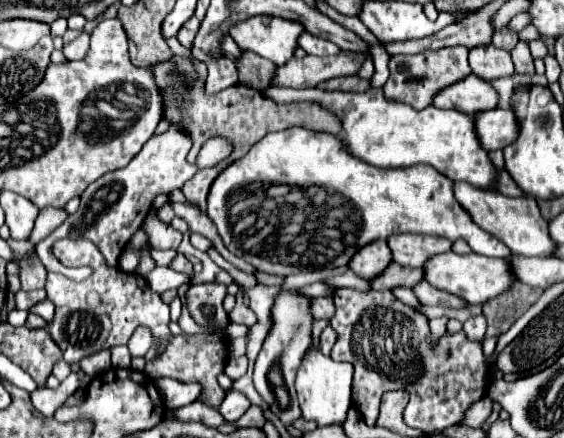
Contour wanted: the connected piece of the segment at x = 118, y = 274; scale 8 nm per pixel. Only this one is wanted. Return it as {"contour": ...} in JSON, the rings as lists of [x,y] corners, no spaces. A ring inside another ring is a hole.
{"contour":[[[60,239],[54,243],[52,251],[64,265],[88,265],[94,269],[92,275],[82,283],[74,283],[64,275],[48,275],[46,281],[48,299],[56,305],[56,313],[52,323],[48,325],[48,333],[62,349],[64,361],[80,363],[82,359],[102,349],[128,345],[130,335],[140,325],[150,327],[152,335],[156,337],[172,337],[168,331],[170,305],[164,303],[160,295],[148,287],[144,277],[126,273],[120,267],[108,267],[104,255],[96,249],[96,245],[92,245],[92,241]]]}

